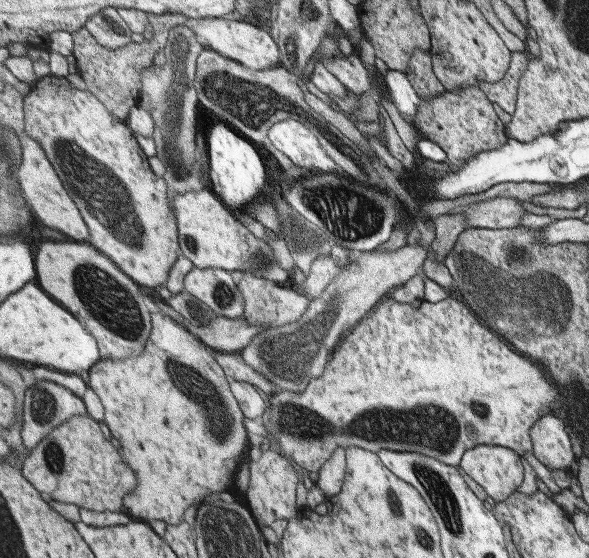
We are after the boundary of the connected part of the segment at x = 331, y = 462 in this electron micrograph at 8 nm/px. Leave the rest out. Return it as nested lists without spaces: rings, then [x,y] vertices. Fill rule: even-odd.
[[[339,447],[332,452],[331,458],[322,466],[319,471],[316,485],[323,489],[327,495],[338,495],[347,478],[347,449]]]

